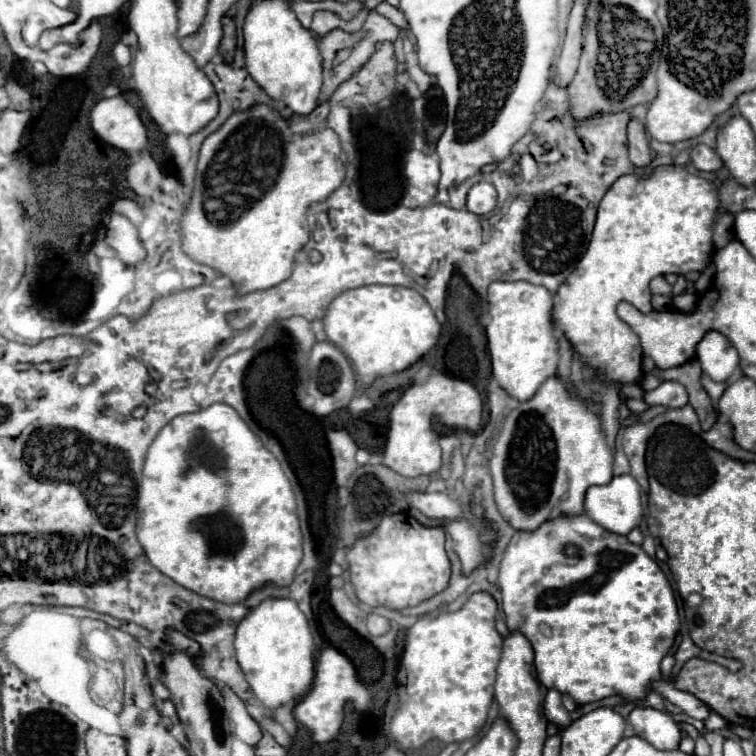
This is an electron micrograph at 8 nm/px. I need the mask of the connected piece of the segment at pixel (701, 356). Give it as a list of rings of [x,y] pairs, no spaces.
[[[707,332],[697,344],[697,360],[701,362],[703,372],[715,382],[725,382],[739,364],[737,350],[719,332]]]

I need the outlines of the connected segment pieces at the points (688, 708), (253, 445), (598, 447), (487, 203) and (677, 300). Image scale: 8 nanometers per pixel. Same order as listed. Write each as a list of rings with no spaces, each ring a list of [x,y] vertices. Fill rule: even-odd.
[[[665,680],[655,682],[655,684],[651,686],[651,690],[653,690],[653,692],[659,692],[663,698],[667,698],[667,700],[673,702],[675,706],[679,706],[679,708],[681,708],[685,714],[689,714],[691,718],[707,720],[709,714],[711,714],[709,706],[707,706],[705,702],[697,700],[697,696],[693,696],[693,694],[689,694],[689,692],[681,692],[681,690],[677,690],[673,684],[669,684],[669,682],[665,682]]]
[[[213,404],[193,414],[181,414],[173,418],[153,440],[139,486],[137,500],[137,538],[149,558],[149,562],[177,584],[209,596],[217,602],[239,604],[251,592],[265,584],[289,586],[295,578],[295,570],[303,558],[301,528],[297,518],[297,502],[287,476],[281,472],[277,458],[261,444],[259,436],[237,416],[227,404]],[[193,416],[205,420],[205,424],[191,424]],[[223,430],[223,450],[227,450],[227,466],[211,470],[207,464],[193,460],[193,446],[203,436]]]
[[[553,376],[543,382],[533,398],[521,402],[505,418],[503,430],[489,460],[489,468],[493,476],[495,502],[501,516],[513,526],[513,530],[533,532],[551,518],[583,514],[585,492],[589,490],[589,486],[603,486],[613,478],[613,456],[601,434],[601,420],[597,416],[597,410],[589,408],[579,398],[569,396],[565,392],[565,384],[557,376]]]
[[[477,182],[467,194],[467,210],[473,214],[487,214],[497,204],[497,190],[491,182]]]
[[[681,292],[681,294],[673,296],[673,306],[675,306],[677,310],[681,310],[681,312],[689,312],[689,310],[693,310],[695,302],[697,302],[697,294]]]

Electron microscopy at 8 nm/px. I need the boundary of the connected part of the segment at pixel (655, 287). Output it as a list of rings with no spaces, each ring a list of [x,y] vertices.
[[[657,276],[651,280],[651,292],[671,296],[671,284],[665,280],[665,276]]]

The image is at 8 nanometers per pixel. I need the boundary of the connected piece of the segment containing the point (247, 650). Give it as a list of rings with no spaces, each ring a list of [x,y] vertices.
[[[265,600],[241,620],[235,634],[237,662],[261,704],[273,712],[285,704],[301,702],[311,690],[315,678],[315,646],[307,618],[297,602]]]

